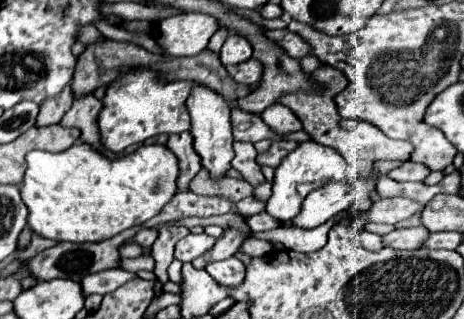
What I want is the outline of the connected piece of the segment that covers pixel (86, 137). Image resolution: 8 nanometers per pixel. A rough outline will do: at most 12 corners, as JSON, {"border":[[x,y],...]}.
{"border":[[94,94],[72,102],[62,126],[80,128],[80,140],[106,157],[119,155],[98,140],[98,112],[102,102]]}

